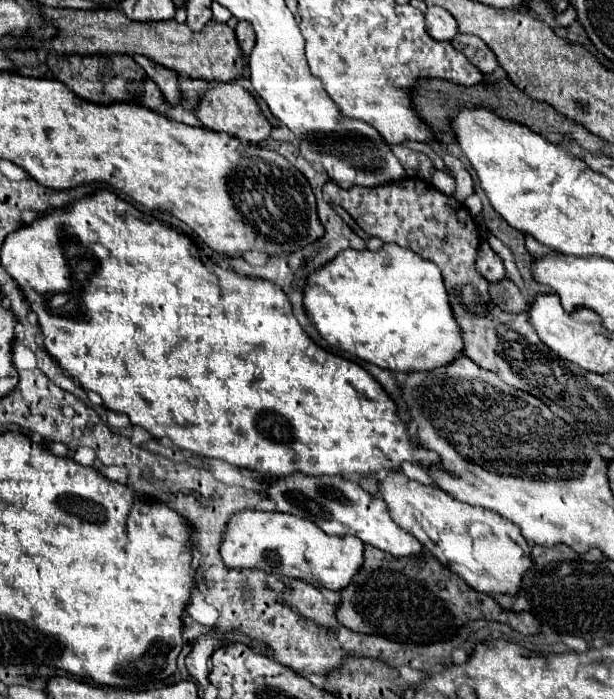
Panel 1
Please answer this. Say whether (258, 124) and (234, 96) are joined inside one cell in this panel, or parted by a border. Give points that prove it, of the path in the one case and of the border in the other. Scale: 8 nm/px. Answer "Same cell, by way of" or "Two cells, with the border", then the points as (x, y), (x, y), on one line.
Same cell, by way of (251, 107)

